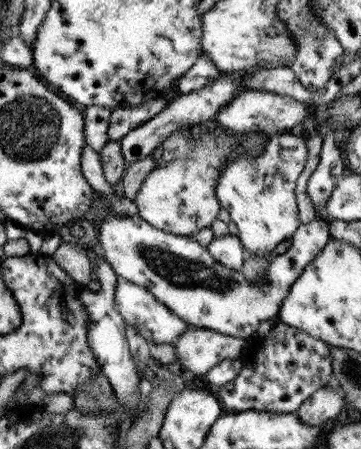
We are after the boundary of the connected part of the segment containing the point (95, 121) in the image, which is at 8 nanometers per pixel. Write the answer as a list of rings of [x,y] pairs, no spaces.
[[[106,107],[83,108],[85,141],[98,155],[109,141],[108,127],[110,126],[112,113],[113,110]]]

